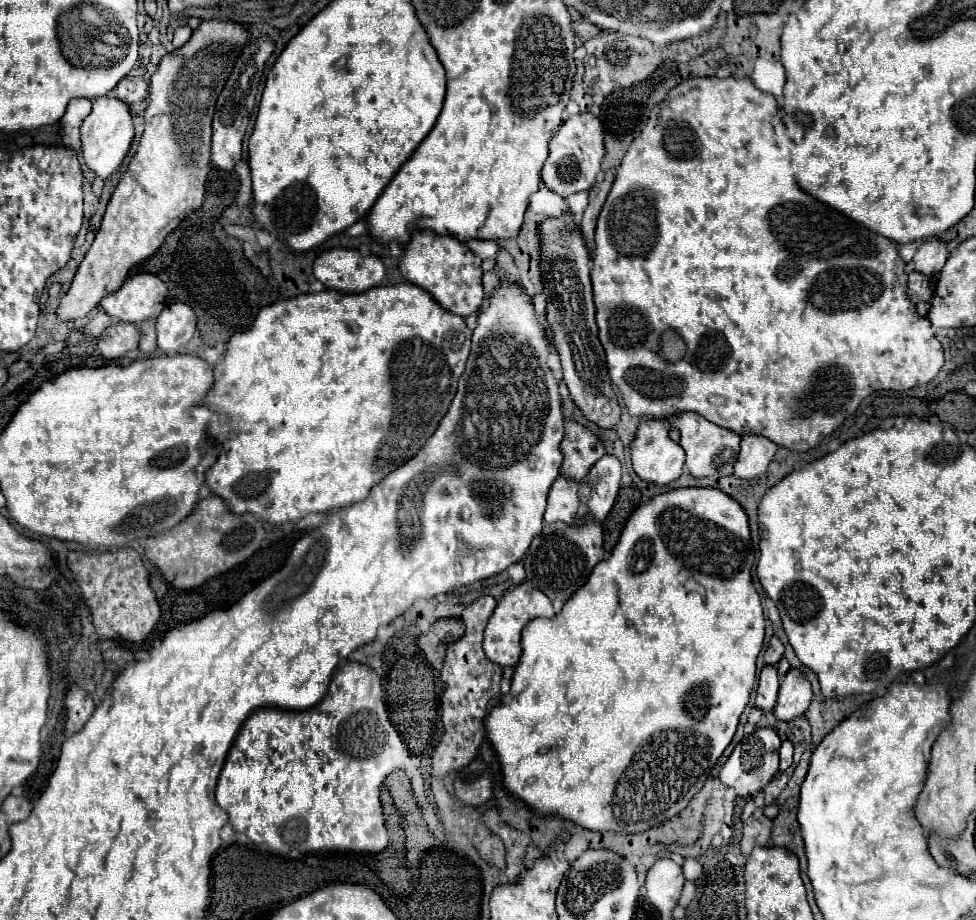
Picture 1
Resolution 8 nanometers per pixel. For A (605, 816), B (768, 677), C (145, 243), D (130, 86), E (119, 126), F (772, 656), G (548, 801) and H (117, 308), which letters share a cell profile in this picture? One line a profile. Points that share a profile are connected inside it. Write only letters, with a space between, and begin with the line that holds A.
A G
B
C
D
E
F
H

